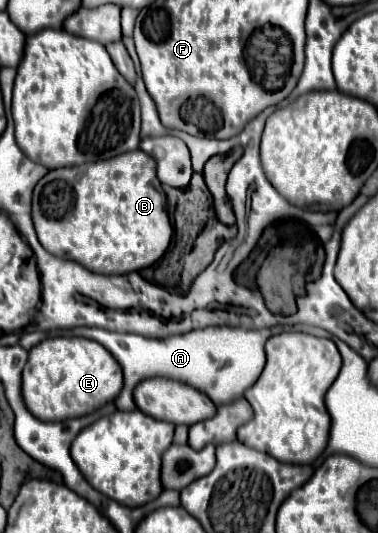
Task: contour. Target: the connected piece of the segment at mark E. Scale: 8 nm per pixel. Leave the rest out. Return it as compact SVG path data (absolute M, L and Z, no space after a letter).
M49 337L29 351L21 377L25 407L41 421L65 421L87 415L113 401L123 387L123 373L115 357L101 343L83 337Z

